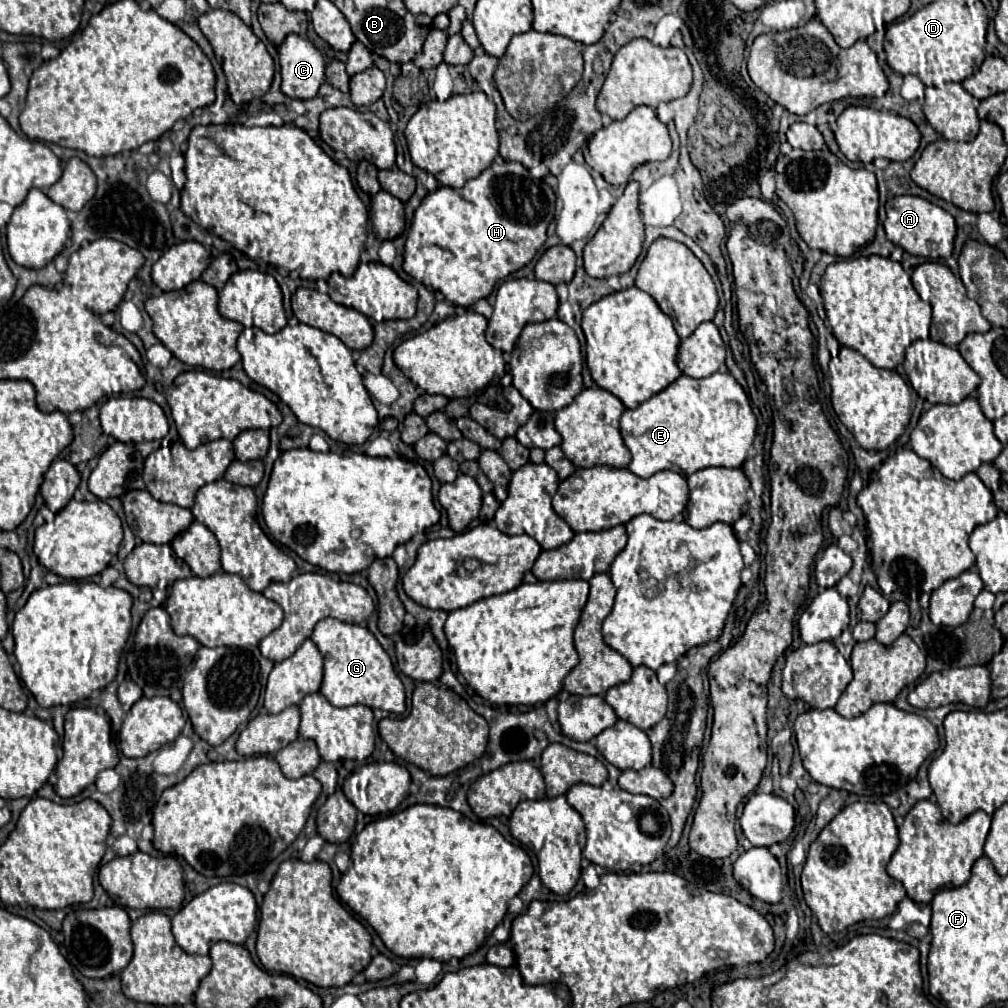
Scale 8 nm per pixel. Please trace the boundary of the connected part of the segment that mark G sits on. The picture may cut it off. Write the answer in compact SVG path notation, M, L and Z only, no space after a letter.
M324 618L316 624L310 638L324 656L324 680L320 692L334 706L366 704L370 708L380 708L396 714L402 714L406 710L402 680L398 678L390 656L366 626L346 624L336 618Z

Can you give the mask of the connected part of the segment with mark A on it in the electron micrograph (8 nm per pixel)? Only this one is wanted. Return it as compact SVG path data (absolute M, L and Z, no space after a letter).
M894 196L886 202L886 236L894 244L902 246L906 252L914 256L926 258L948 258L952 254L956 224L954 218L942 210L940 206L918 198L918 196Z

